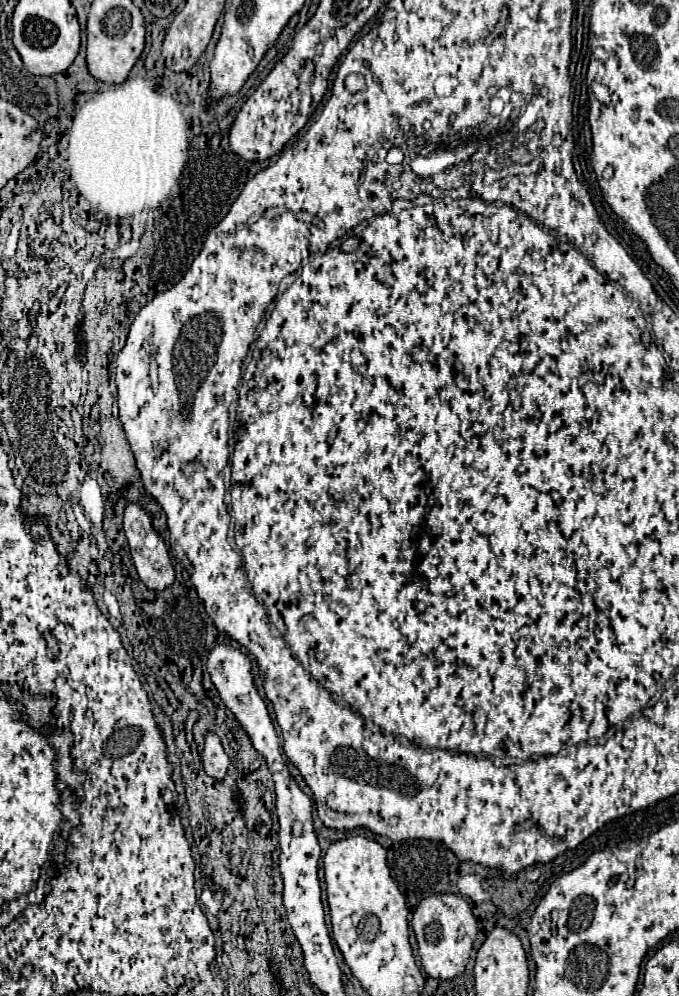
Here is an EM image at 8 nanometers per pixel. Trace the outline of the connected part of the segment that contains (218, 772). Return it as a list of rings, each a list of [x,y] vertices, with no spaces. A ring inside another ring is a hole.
[[[208,730],[206,732],[206,740],[204,740],[204,752],[202,752],[202,764],[204,764],[204,770],[210,778],[214,780],[224,780],[232,760],[230,756],[226,754],[224,746],[222,746],[222,740],[216,732]]]

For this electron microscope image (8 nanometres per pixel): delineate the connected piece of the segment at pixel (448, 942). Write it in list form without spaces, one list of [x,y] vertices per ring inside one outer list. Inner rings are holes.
[[[434,894],[424,898],[412,916],[412,928],[418,940],[422,968],[430,978],[450,980],[464,972],[466,962],[472,954],[472,944],[478,934],[478,924],[470,904],[462,896]]]

